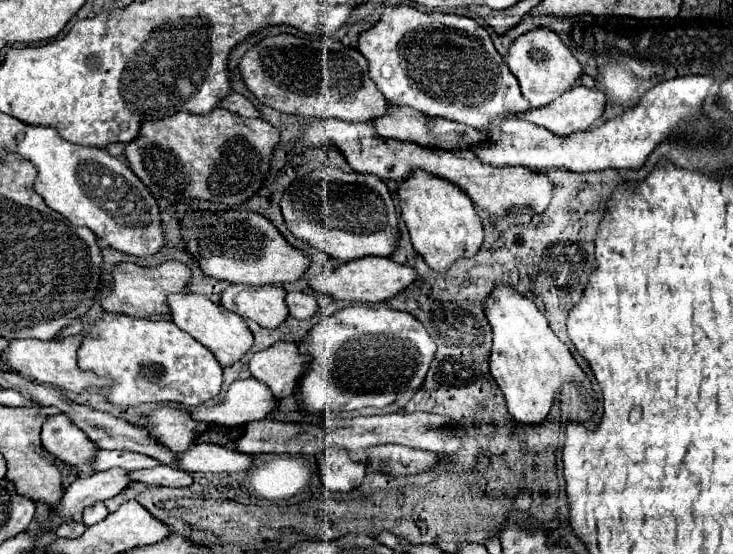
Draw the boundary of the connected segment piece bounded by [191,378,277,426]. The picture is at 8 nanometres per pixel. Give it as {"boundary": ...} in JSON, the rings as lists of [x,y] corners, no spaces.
{"boundary":[[[235,380],[223,400],[213,406],[203,406],[191,410],[191,418],[217,426],[243,426],[247,422],[267,418],[277,408],[271,400],[265,384],[259,380]]]}

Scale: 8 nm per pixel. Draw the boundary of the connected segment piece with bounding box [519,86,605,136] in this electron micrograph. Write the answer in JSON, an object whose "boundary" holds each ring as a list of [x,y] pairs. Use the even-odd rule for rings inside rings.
{"boundary":[[[575,86],[543,108],[521,112],[519,118],[523,116],[557,136],[569,136],[571,132],[583,132],[597,122],[603,114],[603,106],[605,96],[599,90]]]}

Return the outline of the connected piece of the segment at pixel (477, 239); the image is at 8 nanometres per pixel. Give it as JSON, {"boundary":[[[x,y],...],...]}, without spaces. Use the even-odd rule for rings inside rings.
{"boundary":[[[415,168],[411,176],[397,184],[397,200],[415,250],[433,270],[447,270],[447,266],[451,266],[457,258],[469,258],[481,248],[483,228],[475,214],[475,206],[471,198],[465,196],[459,186],[449,184],[449,180],[423,168]]]}

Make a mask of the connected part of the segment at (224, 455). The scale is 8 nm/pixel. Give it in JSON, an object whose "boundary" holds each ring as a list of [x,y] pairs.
{"boundary":[[[193,444],[177,456],[177,468],[191,474],[207,472],[239,472],[251,466],[251,456],[241,454],[227,446]]]}

